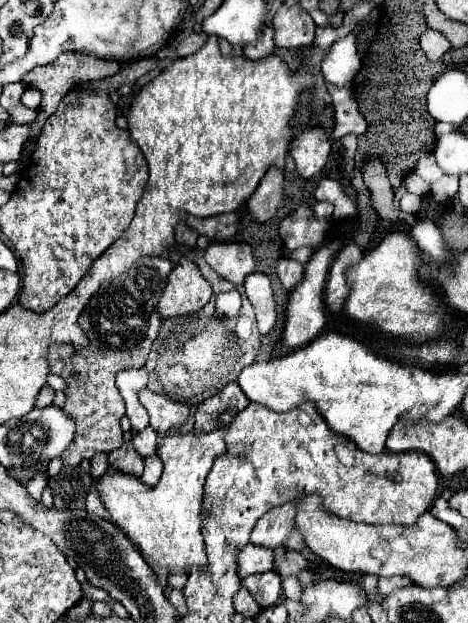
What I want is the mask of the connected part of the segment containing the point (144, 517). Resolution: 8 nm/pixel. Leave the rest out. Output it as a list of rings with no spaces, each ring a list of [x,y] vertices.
[[[216,429],[208,435],[188,433],[184,437],[172,435],[166,437],[158,449],[158,455],[164,463],[162,479],[154,489],[148,489],[140,479],[124,475],[120,471],[106,471],[106,475],[98,481],[98,493],[104,501],[104,507],[110,511],[112,521],[120,525],[120,529],[134,541],[134,545],[142,551],[146,561],[158,563],[164,571],[188,571],[190,567],[206,567],[206,545],[202,537],[202,497],[204,497],[204,481],[212,469],[212,461],[226,451],[226,443],[222,441],[222,429]]]

